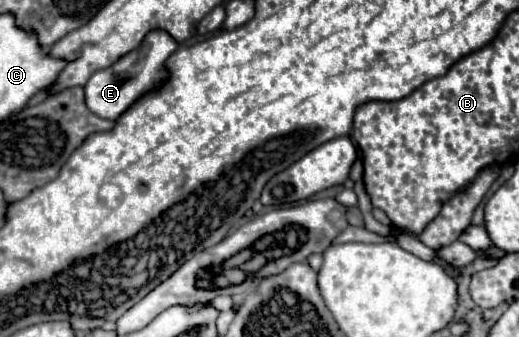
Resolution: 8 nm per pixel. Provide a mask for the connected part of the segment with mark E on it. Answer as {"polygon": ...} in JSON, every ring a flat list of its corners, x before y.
{"polygon":[[155,30,155,32,149,32,145,42,125,54,123,58,119,58,115,64,111,64,109,68,103,68,103,70,97,70,87,86,85,86,85,102,87,102,87,108,101,116,101,118,107,118,107,120,117,120,137,98,141,98,145,92,153,90,153,88,159,88,165,78,167,78,167,72,163,70,163,62,177,50,177,42,163,30]]}

